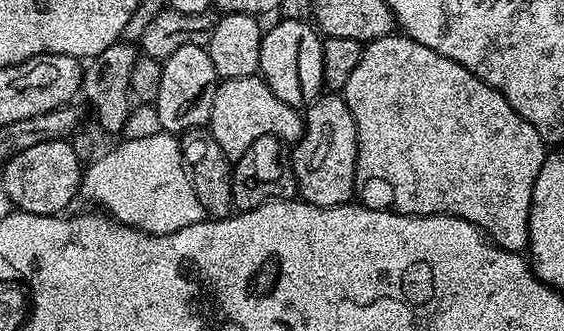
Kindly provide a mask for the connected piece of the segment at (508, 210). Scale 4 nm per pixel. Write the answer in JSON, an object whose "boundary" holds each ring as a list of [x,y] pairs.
{"boundary":[[[390,34],[370,40],[362,47],[359,66],[355,66],[351,78],[347,78],[347,86],[343,95],[351,114],[355,118],[357,131],[357,165],[355,166],[355,196],[367,208],[397,212],[401,216],[458,216],[475,227],[480,228],[498,248],[509,252],[524,253],[529,246],[529,211],[531,210],[531,194],[535,186],[535,178],[539,178],[539,170],[547,155],[547,145],[539,138],[535,126],[521,117],[516,110],[487,82],[483,82],[471,70],[459,66],[451,58],[443,58],[443,54],[435,54],[427,46],[415,42],[404,34]]]}

